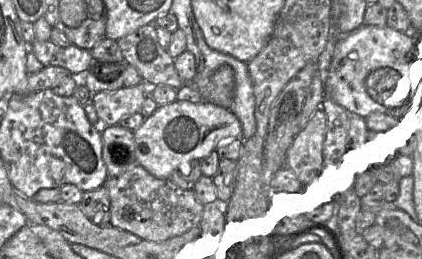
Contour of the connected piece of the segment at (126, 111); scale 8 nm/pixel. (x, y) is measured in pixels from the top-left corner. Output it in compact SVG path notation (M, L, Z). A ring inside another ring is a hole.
M142 83L135 87L123 87L115 92L98 92L93 95L93 104L103 127L119 125L135 113L140 113L151 86Z

